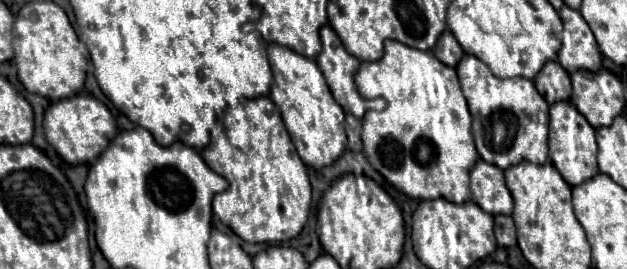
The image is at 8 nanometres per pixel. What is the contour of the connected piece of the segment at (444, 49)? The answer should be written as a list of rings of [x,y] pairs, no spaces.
[[[446,30],[446,32],[442,32],[442,36],[440,36],[438,42],[436,42],[434,56],[438,56],[438,60],[442,60],[446,66],[456,68],[456,64],[458,64],[460,58],[464,56],[464,52],[462,52],[460,44],[456,42],[456,38]]]

